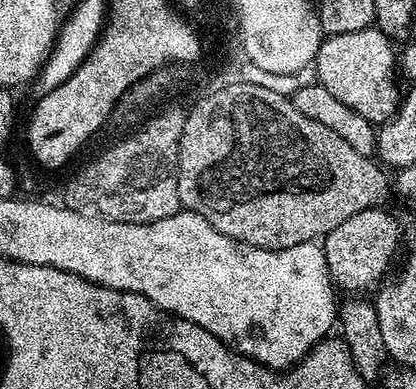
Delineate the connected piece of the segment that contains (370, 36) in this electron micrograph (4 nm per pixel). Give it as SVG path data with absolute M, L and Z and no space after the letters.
M377 28L323 37L316 59L317 81L324 88L328 88L328 92L332 92L336 100L344 100L348 108L360 112L364 120L383 124L393 118L400 103L399 79L396 77L396 50L390 45L391 39Z

